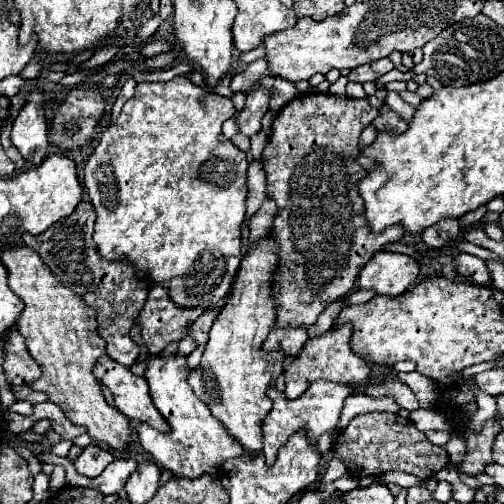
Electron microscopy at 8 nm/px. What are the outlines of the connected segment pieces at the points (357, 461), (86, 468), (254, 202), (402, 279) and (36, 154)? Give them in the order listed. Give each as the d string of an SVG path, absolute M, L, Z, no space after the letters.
M386 412L356 416L344 430L336 434L332 452L346 464L348 472L354 478L378 476L392 470L414 474L416 478L434 478L450 462L446 450L434 446L408 418Z
M90 444L90 446L86 446L86 448L82 450L82 454L74 460L74 466L76 466L76 470L78 470L80 474L84 474L84 476L88 476L88 478L96 478L112 460L114 460L114 454L112 454L112 452L100 448L100 446Z
M258 160L252 162L250 168L248 168L248 190L250 190L250 194L248 194L248 200L246 200L246 206L248 206L246 224L258 212L260 204L266 198L266 174L264 174L264 168Z
M380 250L360 270L360 288L376 290L376 294L398 296L418 280L420 266L414 258L398 252Z
M32 90L28 104L22 108L12 126L12 144L18 148L22 158L38 166L46 158L48 150L48 126L44 116L42 92Z

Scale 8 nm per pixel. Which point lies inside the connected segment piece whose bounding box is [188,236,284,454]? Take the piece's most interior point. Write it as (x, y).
(234, 374)

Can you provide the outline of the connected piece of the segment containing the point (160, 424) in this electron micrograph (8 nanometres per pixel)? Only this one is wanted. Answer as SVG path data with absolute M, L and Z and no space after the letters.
M106 354L98 360L94 376L112 392L114 404L124 416L146 422L156 430L168 432L166 420L152 404L144 378L134 376L126 366L120 366Z

